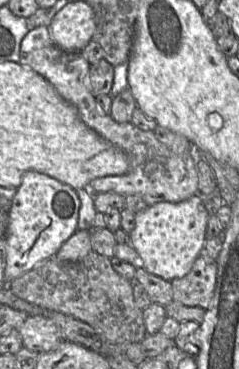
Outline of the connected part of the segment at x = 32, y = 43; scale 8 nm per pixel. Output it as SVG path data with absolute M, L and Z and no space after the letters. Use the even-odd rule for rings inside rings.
M38 26L29 30L21 41L19 63L45 78L64 100L76 108L89 128L127 156L130 164L128 172L92 180L88 188L93 193L115 192L124 197L138 195L148 206L184 201L199 193L197 163L192 154L176 154L156 138L154 131L141 130L131 122L117 123L109 114L100 111L89 80L91 64L81 51L69 52L59 48L51 38L49 27Z

